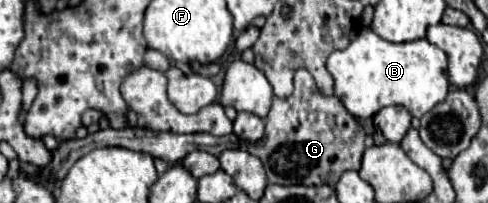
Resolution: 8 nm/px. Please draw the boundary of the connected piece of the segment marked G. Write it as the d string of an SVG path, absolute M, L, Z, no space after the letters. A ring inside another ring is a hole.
M307 69L295 73L293 85L295 89L289 97L273 97L271 111L265 117L265 135L255 143L247 143L245 149L263 161L269 183L337 185L345 171L357 171L361 167L365 131L337 97L323 97L319 93Z

